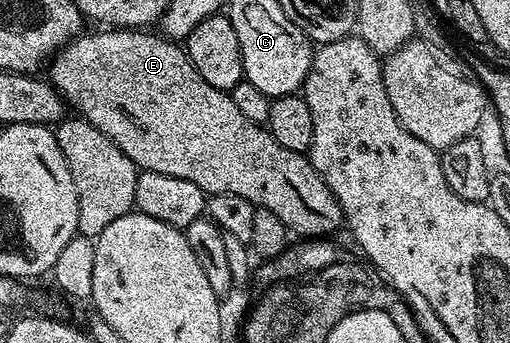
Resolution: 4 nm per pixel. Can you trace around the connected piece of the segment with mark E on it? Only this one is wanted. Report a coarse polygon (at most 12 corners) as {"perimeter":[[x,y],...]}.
{"perimeter":[[74,36],[47,79],[140,171],[239,194],[290,233],[343,217],[180,43]]}

